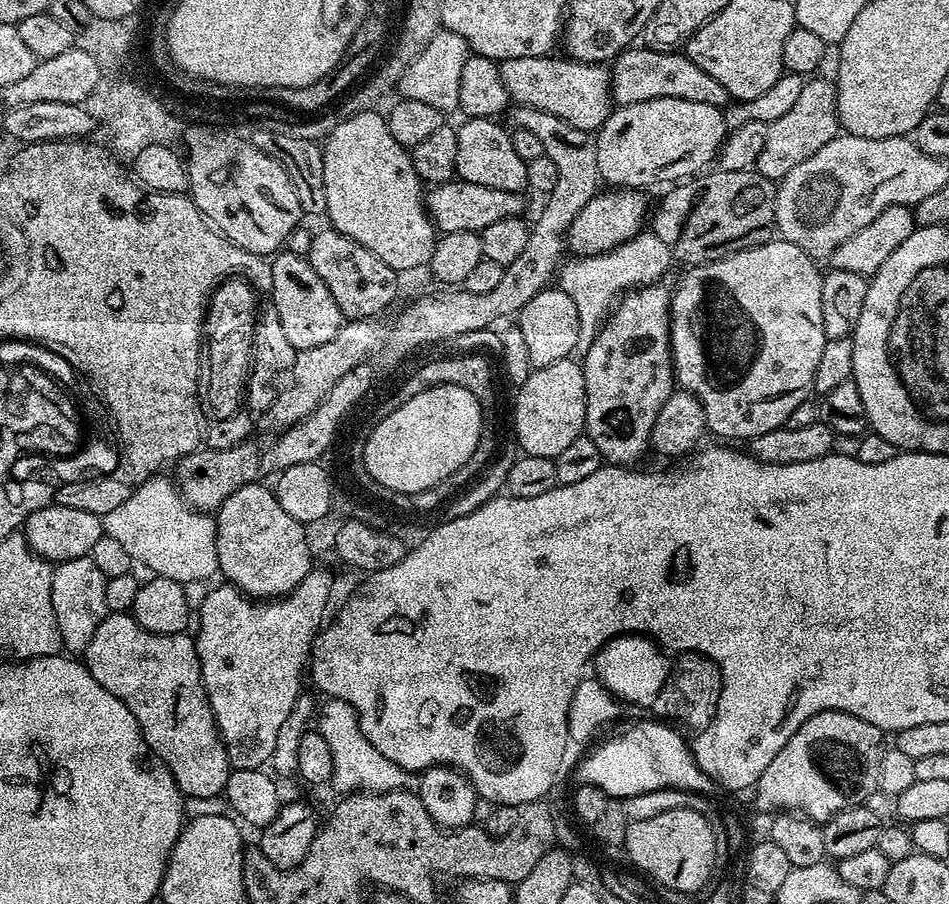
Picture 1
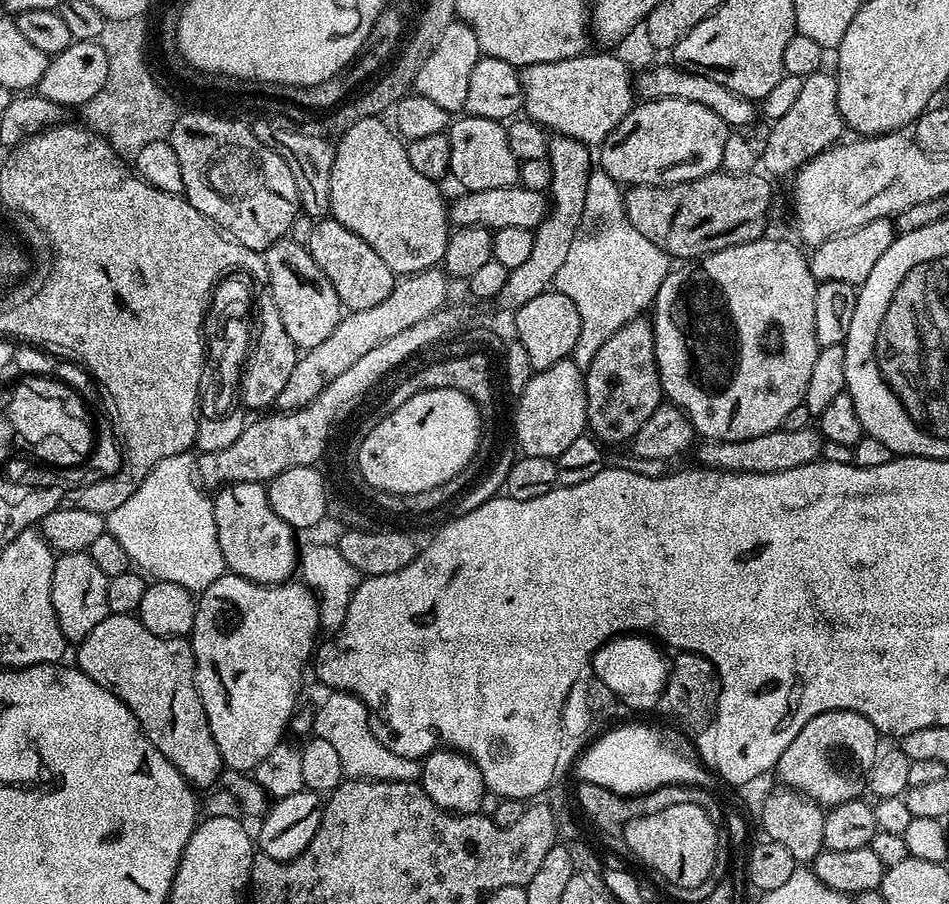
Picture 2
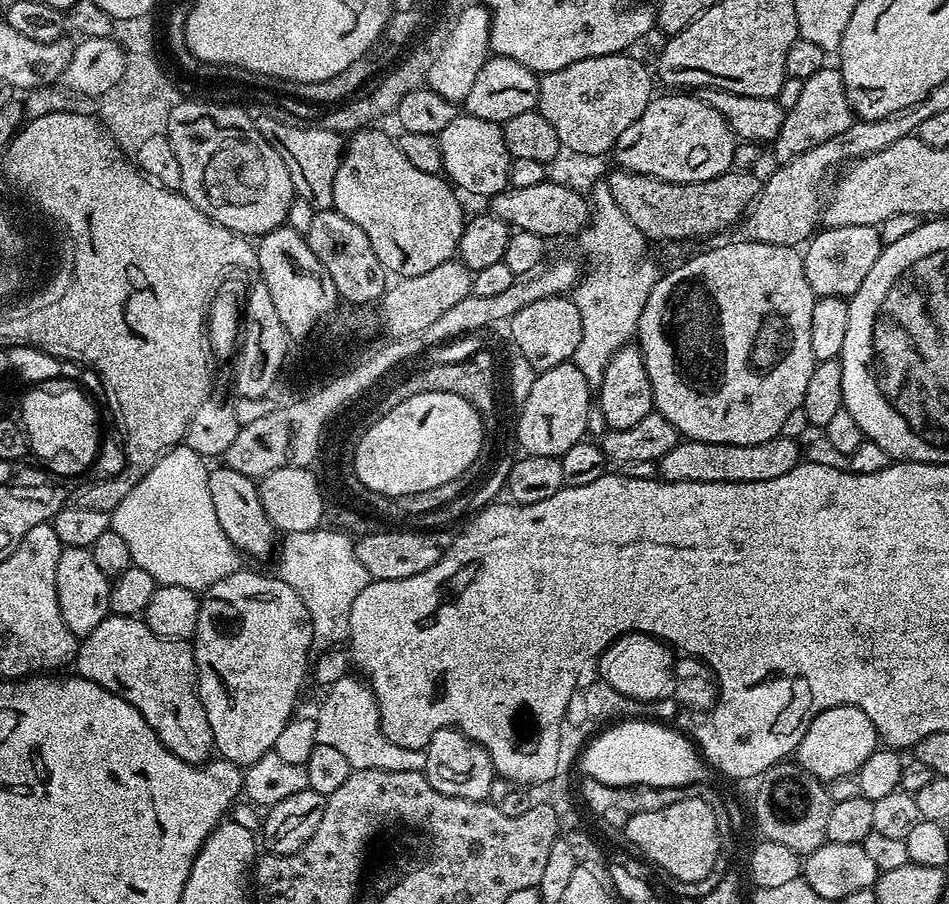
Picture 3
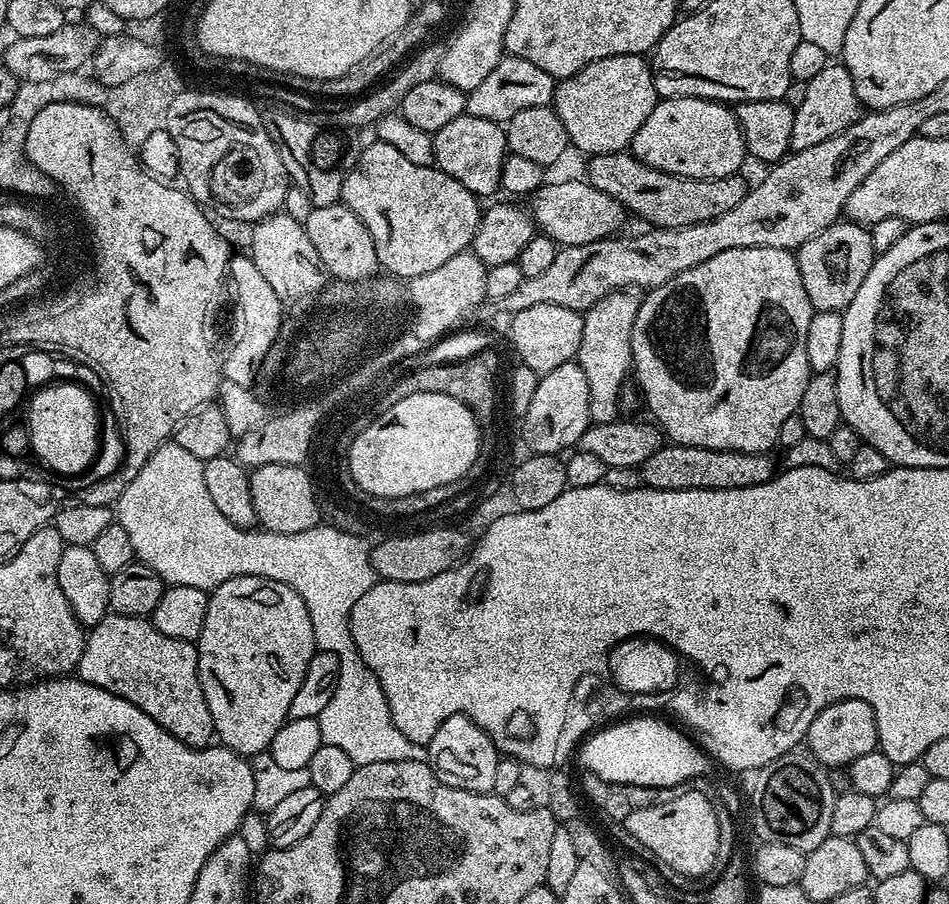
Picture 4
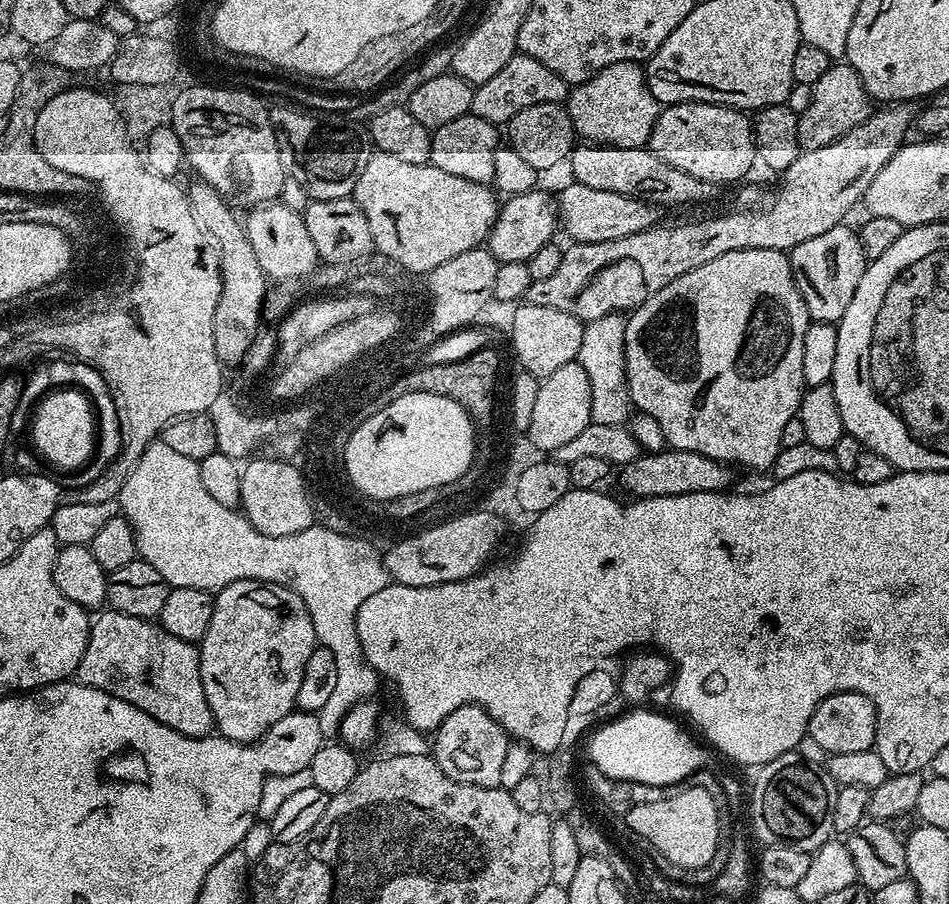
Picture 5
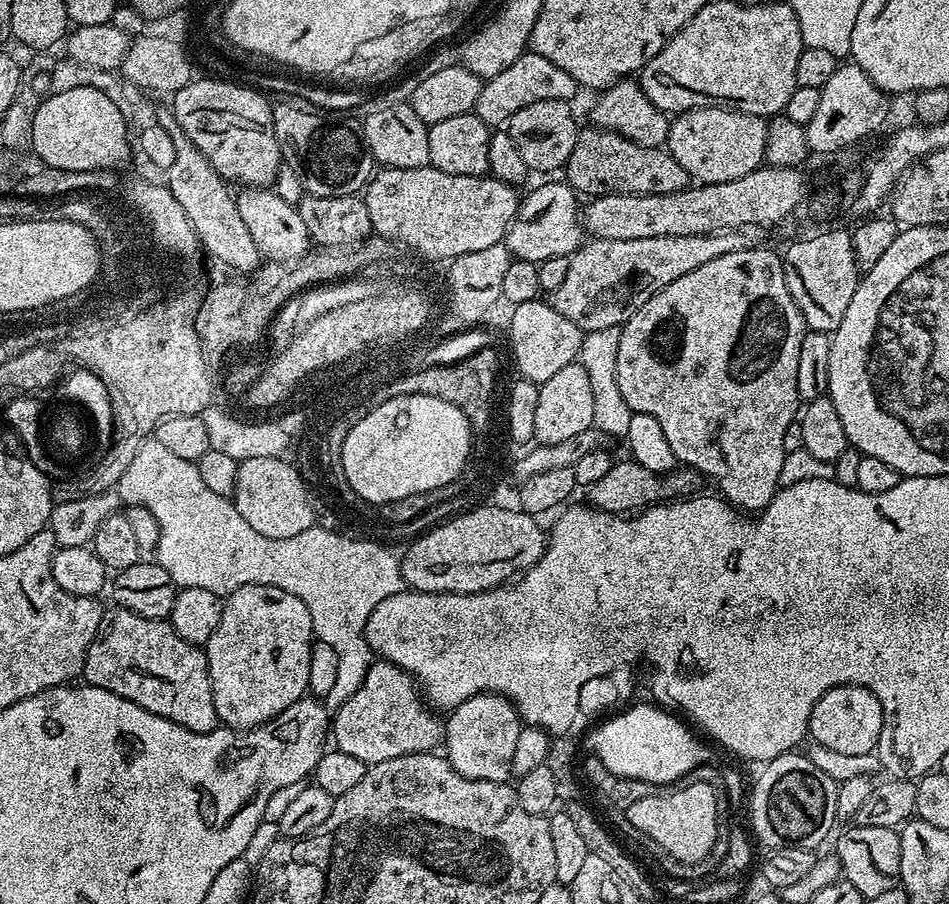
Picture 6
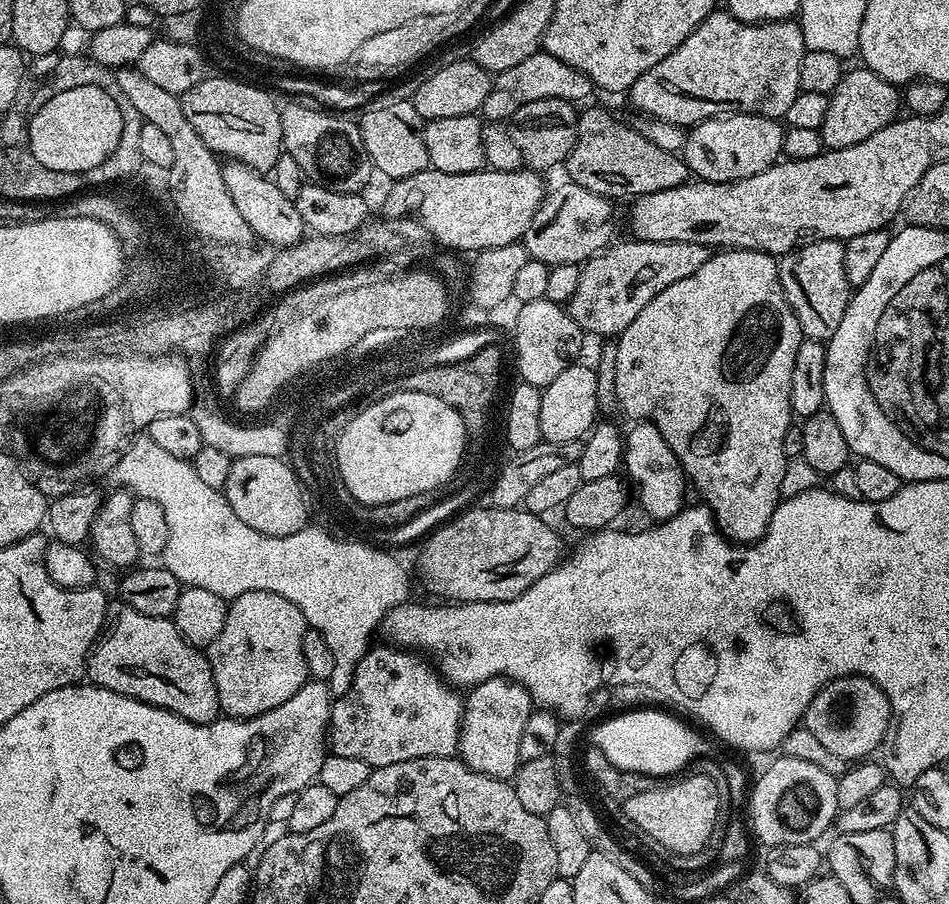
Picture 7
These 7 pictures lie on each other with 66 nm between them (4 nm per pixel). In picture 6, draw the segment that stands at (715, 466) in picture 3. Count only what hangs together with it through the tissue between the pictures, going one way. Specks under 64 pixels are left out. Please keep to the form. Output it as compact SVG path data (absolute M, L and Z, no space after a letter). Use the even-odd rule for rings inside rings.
M617 459L610 466L609 472L587 489L587 503L593 508L601 508L604 512L632 514L654 504L671 502L699 493L700 483L702 483L700 473L687 466L677 466L669 471L658 473L651 472L634 459Z

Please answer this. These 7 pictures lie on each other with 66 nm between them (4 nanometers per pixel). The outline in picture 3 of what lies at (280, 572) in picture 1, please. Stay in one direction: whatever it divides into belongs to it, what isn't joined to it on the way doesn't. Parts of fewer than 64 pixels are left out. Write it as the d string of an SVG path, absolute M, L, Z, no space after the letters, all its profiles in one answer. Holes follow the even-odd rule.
M227 466L219 467L213 467L208 474L210 498L214 502L214 514L218 514L218 526L226 530L226 538L230 538L240 553L268 556L272 552L273 555L278 544L278 533L270 518L266 518L266 510L262 510L257 481L246 474L238 474L238 470L230 470Z

